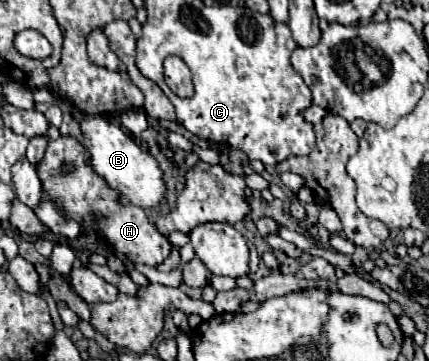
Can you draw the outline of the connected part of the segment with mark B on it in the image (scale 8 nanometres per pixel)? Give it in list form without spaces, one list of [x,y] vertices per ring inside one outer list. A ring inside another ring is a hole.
[[[83,115],[79,125],[83,131],[85,149],[91,153],[93,171],[99,177],[103,177],[109,183],[109,187],[121,193],[123,203],[133,203],[139,207],[155,207],[165,199],[167,189],[161,179],[161,169],[157,167],[157,161],[149,153],[141,151],[129,133],[109,123],[101,115]]]

